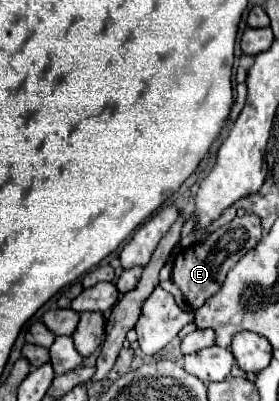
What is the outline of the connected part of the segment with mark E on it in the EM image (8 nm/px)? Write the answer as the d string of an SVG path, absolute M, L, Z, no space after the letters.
M245 213L243 217L235 217L231 223L219 227L211 233L211 239L207 239L203 245L191 245L181 249L181 253L175 257L171 279L173 283L183 291L185 301L193 311L197 311L209 297L213 297L219 287L225 281L227 271L249 251L253 249L263 237L261 231L261 219L255 213Z

